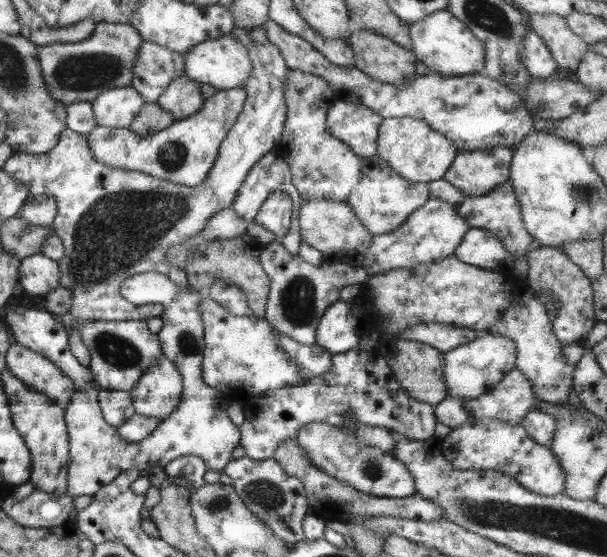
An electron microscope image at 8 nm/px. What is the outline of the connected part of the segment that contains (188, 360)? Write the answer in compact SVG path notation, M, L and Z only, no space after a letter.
M148 271L136 274L121 282L121 295L134 306L144 306L146 304L161 304L163 315L161 316L163 327L158 336L163 348L163 356L171 360L183 378L183 390L180 395L179 407L170 413L143 441L127 442L117 433L117 429L110 426L103 417L99 402L99 387L94 383L84 386L82 391L76 391L71 397L69 404L64 409L69 436L69 467L67 470L67 494L72 497L94 496L101 487L110 484L122 472L132 469L143 473L153 468L165 467L171 460L182 456L199 456L209 470L220 471L232 459L231 452L239 446L240 431L230 421L227 408L230 406L231 399L226 398L226 391L218 391L206 384L202 376L202 359L205 349L204 323L201 315L201 302L208 296L207 291L196 290L192 285L180 286L172 280L164 279L156 271Z

